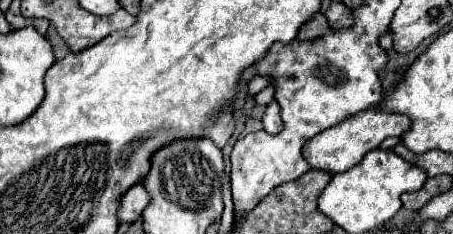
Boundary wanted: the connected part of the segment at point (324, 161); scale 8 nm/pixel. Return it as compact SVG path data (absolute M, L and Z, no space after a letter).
M366 109L356 113L354 117L344 119L342 123L318 133L304 145L304 157L312 165L312 169L322 169L330 173L342 173L354 167L368 151L376 149L386 137L402 137L412 125L408 115L388 113L384 109Z

